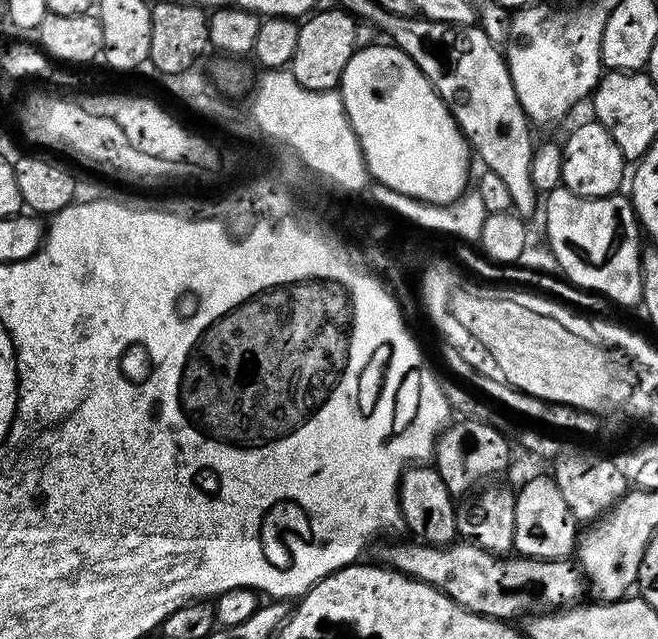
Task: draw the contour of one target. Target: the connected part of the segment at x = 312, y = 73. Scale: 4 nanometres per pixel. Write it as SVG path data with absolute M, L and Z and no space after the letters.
M339 6L328 8L325 12L316 10L300 24L298 46L294 46L294 58L290 70L294 78L306 90L330 92L339 89L340 79L346 70L346 62L355 54L358 47L356 27L358 21Z

